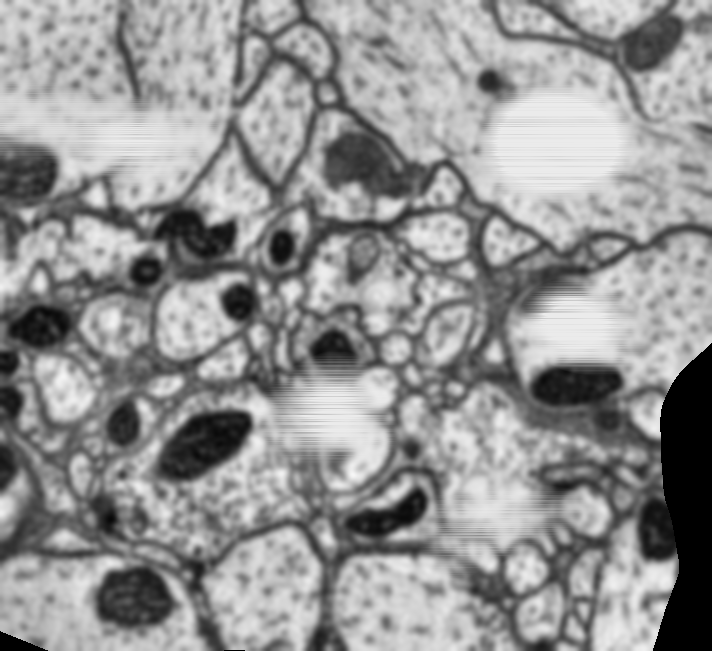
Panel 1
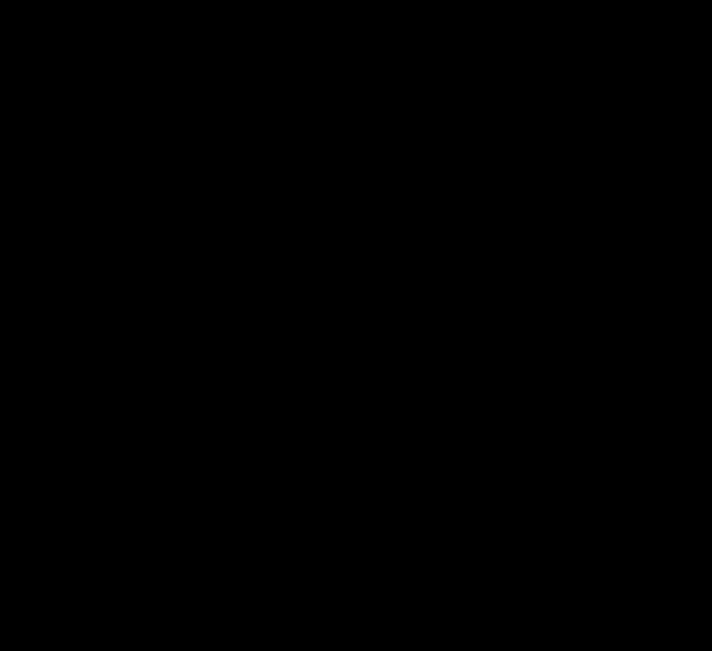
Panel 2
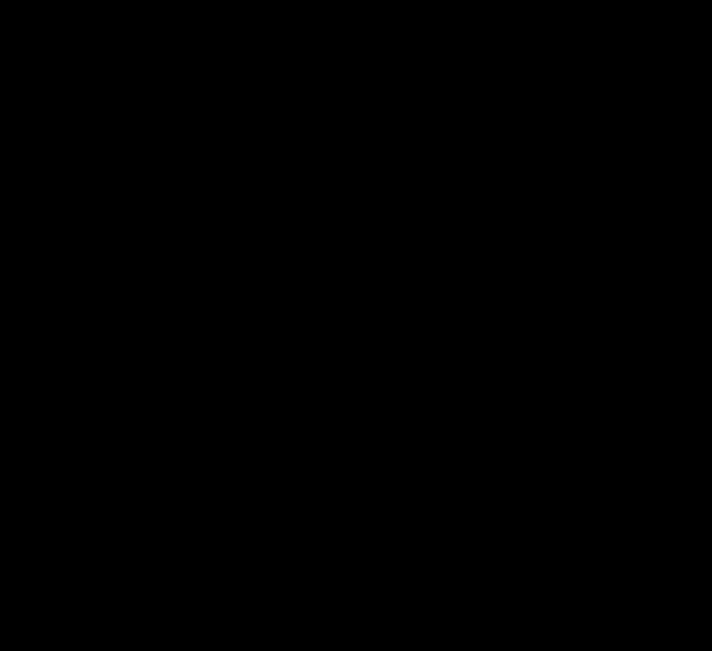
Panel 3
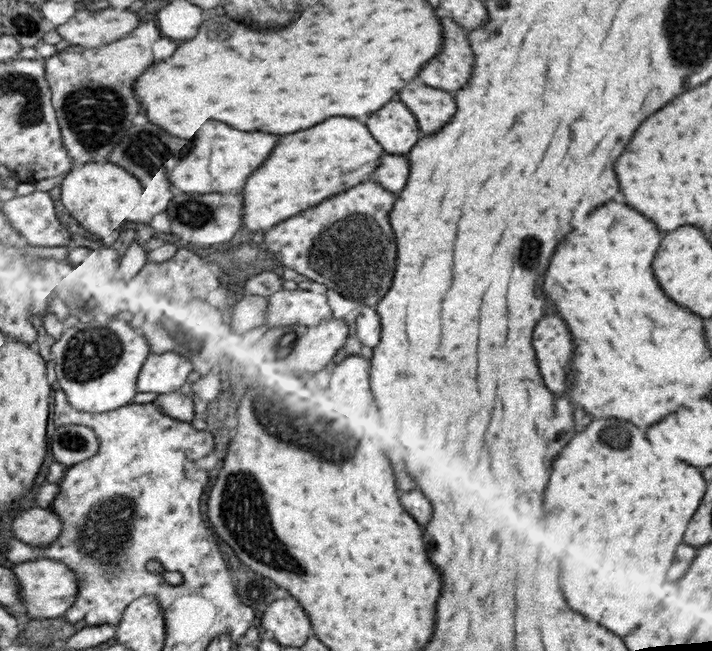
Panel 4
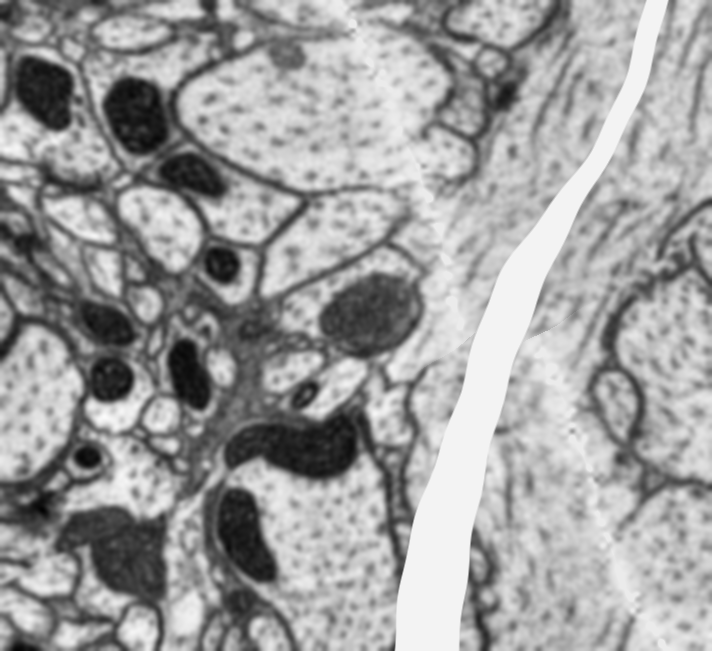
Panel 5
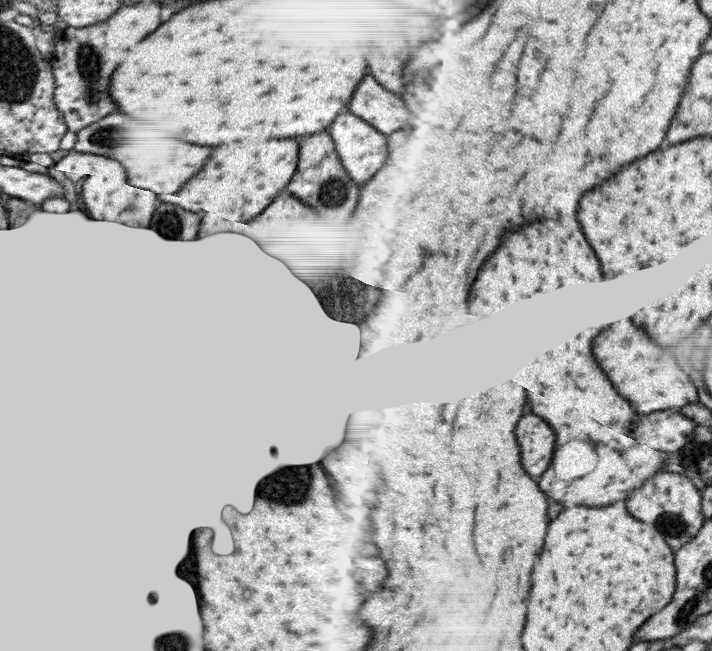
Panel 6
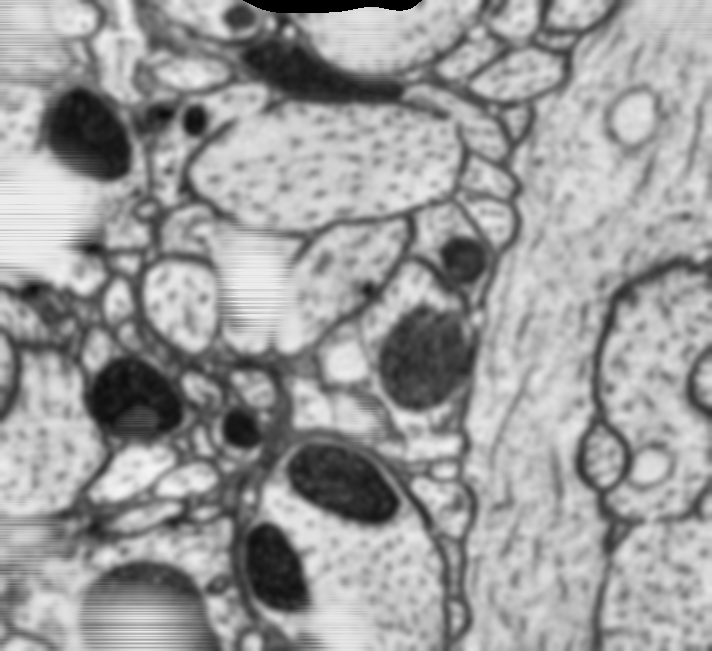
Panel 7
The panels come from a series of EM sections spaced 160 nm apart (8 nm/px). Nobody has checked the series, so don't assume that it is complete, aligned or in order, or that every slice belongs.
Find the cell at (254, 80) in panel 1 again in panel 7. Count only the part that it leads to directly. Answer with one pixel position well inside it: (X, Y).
(493, 218)

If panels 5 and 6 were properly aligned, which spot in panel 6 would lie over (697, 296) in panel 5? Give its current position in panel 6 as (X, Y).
(580, 265)

